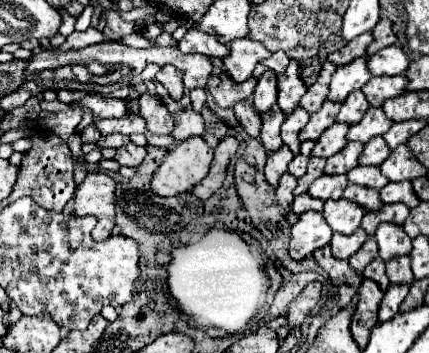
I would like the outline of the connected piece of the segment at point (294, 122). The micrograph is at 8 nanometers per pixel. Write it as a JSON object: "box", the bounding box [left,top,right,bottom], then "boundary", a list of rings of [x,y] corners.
{"box":[282,108,310,154],"boundary":[[[298,108],[298,110],[294,110],[294,114],[290,114],[290,116],[284,120],[284,124],[282,124],[282,140],[284,140],[284,144],[286,144],[294,154],[298,154],[298,146],[300,146],[298,132],[306,126],[308,118],[310,118],[310,114],[306,114],[306,110]]]}

